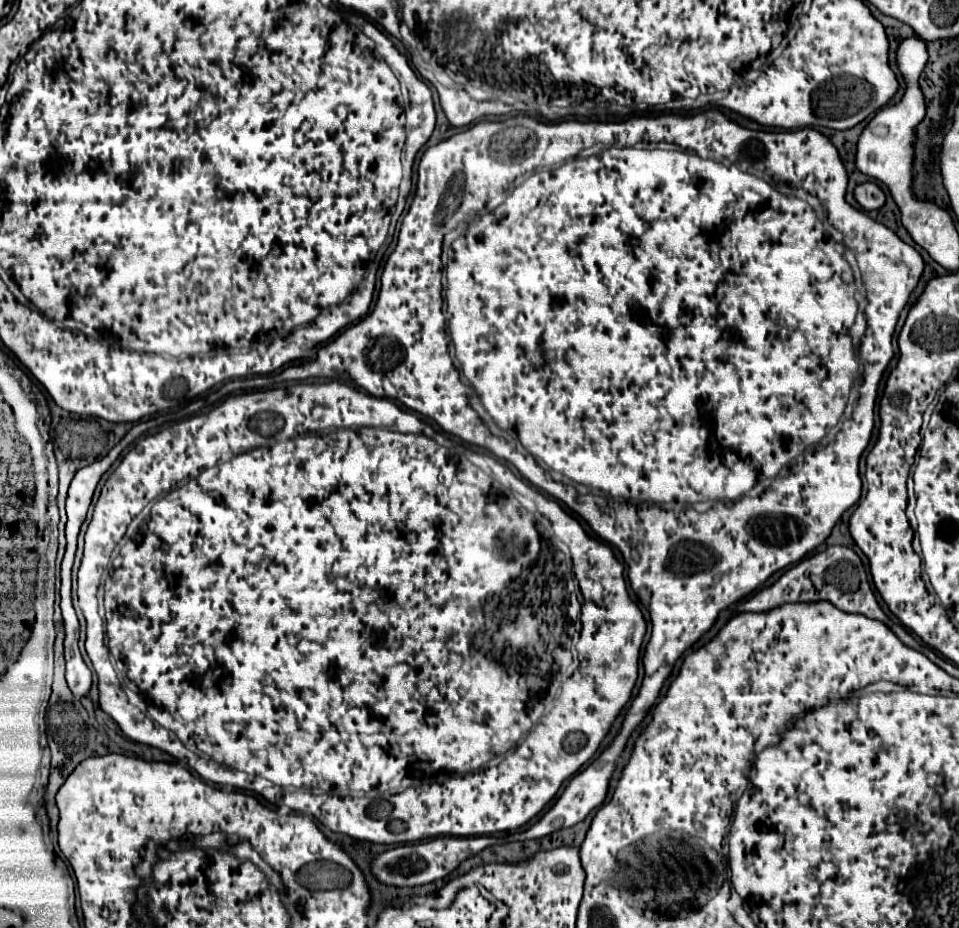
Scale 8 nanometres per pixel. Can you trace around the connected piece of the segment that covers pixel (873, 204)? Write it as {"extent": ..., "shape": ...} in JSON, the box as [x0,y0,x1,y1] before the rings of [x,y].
{"extent":[853,183,885,211],"shape":[[[861,183],[861,185],[857,185],[855,191],[853,191],[853,197],[865,211],[879,209],[885,203],[885,195],[875,183]]]}

